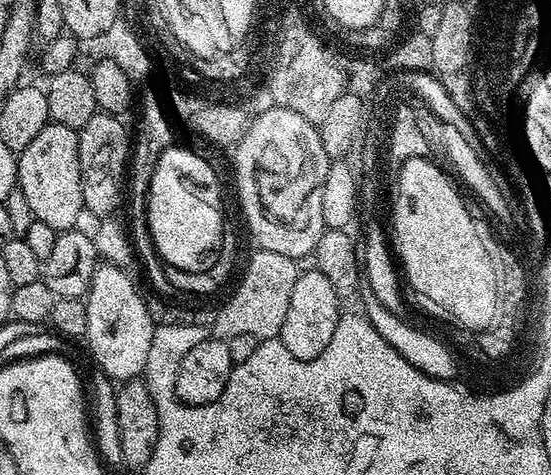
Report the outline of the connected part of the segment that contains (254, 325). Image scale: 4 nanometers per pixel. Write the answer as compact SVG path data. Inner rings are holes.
M265 252L253 256L245 268L241 285L233 292L233 297L217 312L211 323L214 337L228 338L235 334L255 334L258 341L280 337L283 318L287 318L287 305L291 303L291 290L299 275L298 261L292 256Z

